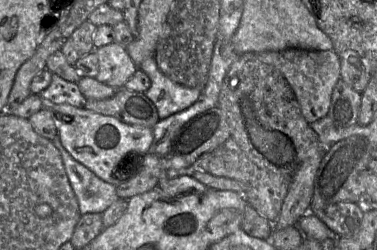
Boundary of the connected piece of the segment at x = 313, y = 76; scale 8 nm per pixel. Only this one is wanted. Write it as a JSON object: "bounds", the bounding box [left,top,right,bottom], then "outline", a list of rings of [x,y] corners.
{"bounds":[257,49,340,124],"outline":[[[285,49],[257,53],[260,61],[272,65],[287,80],[300,105],[302,115],[311,124],[328,113],[332,91],[340,77],[340,57],[334,50],[306,51]]]}

